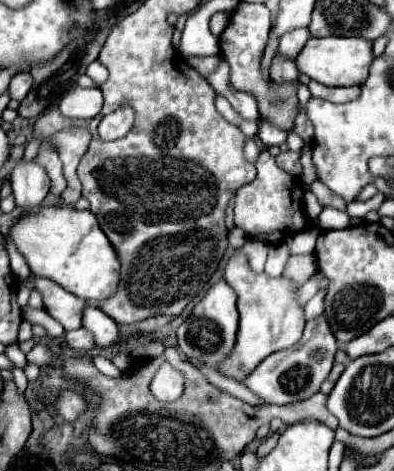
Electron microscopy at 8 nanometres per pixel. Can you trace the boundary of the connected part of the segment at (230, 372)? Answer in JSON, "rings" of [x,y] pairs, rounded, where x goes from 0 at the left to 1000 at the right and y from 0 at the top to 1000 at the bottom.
{"rings":[[[586,544],[581,561],[571,565],[571,594],[602,620],[607,705],[586,756],[576,756],[576,764],[566,764],[551,786],[576,803],[617,811],[662,773],[668,760],[759,726],[774,696],[774,675],[769,654],[749,641],[749,607],[723,590],[642,582],[617,544]]]}

